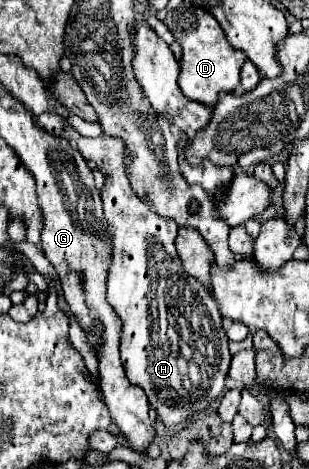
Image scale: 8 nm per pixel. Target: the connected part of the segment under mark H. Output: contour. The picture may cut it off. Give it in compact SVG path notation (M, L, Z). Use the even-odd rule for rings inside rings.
M45 111L43 115L35 117L35 123L43 131L49 131L49 135L73 141L77 151L81 151L81 155L89 163L93 163L107 179L107 185L103 185L101 189L103 211L109 223L107 229L113 233L113 265L107 277L107 301L123 321L121 361L129 381L145 389L151 407L157 411L167 427L187 423L197 411L213 409L225 389L225 377L231 361L229 339L221 325L223 317L217 309L215 299L201 283L197 283L197 279L185 275L185 269L181 267L181 259L175 251L175 237L179 229L177 223L173 223L173 219L159 217L153 207L149 207L147 201L143 201L133 191L125 169L125 143L121 143L121 139L109 135L101 135L95 139L83 137L77 129L73 129L71 123L65 123L65 119L57 119L53 111Z

